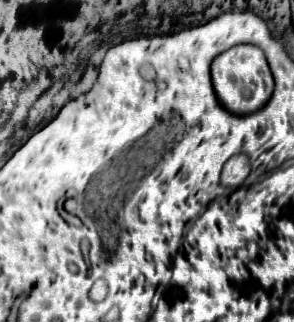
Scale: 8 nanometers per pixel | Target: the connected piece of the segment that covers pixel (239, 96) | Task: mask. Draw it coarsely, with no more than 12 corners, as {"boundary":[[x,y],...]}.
{"boundary":[[258,46],[212,62],[212,84],[232,114],[260,110],[274,78]]}

